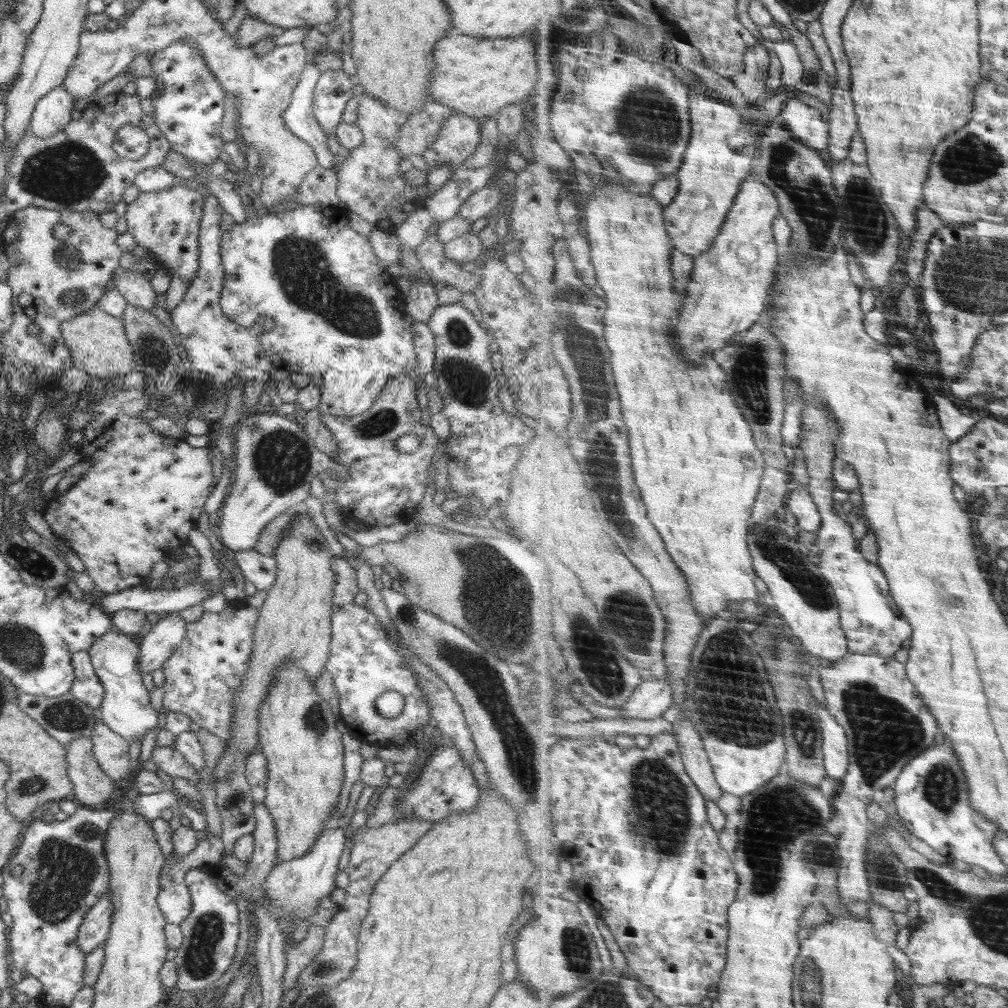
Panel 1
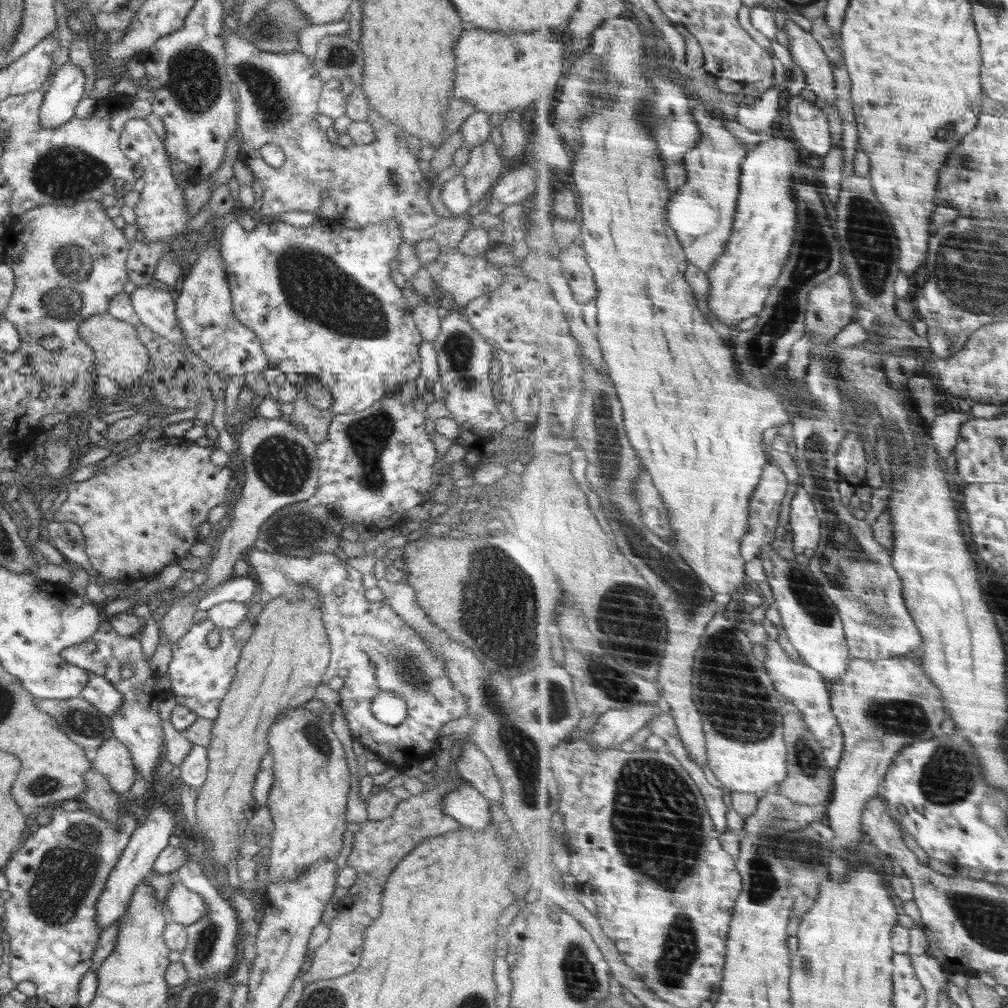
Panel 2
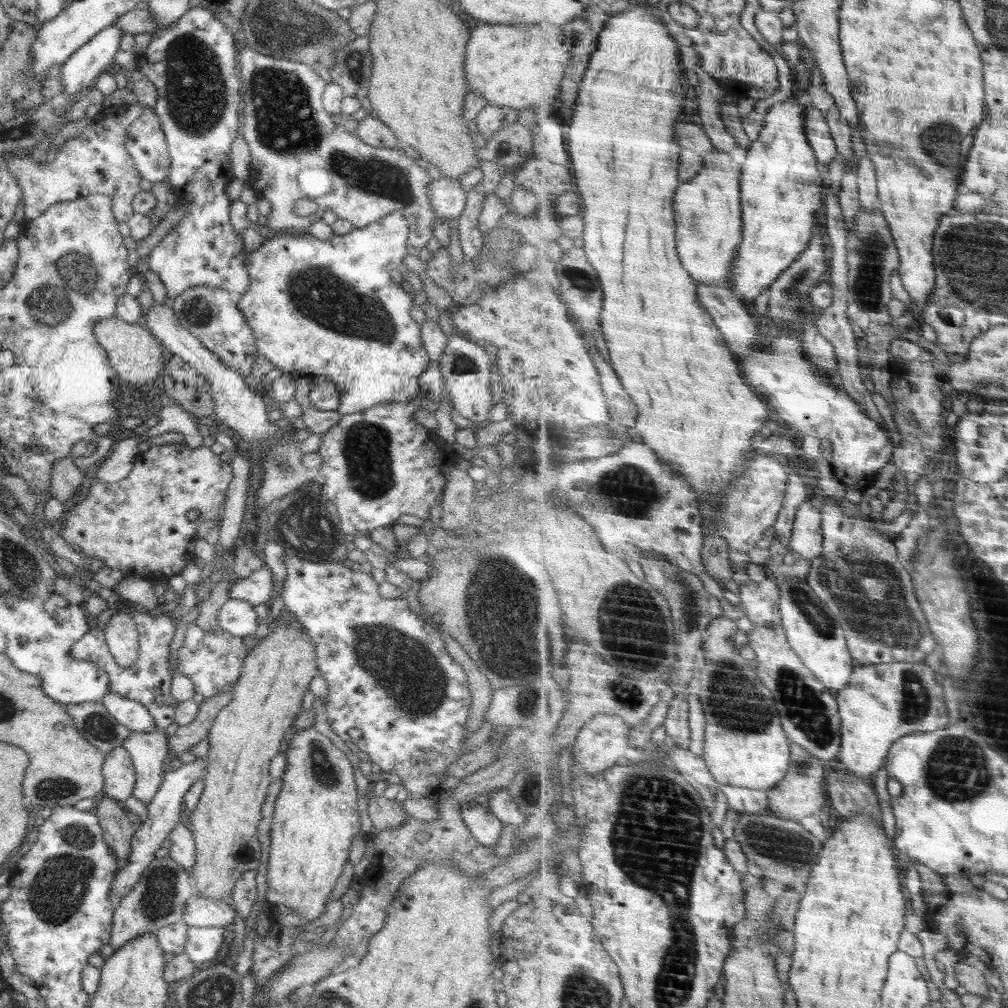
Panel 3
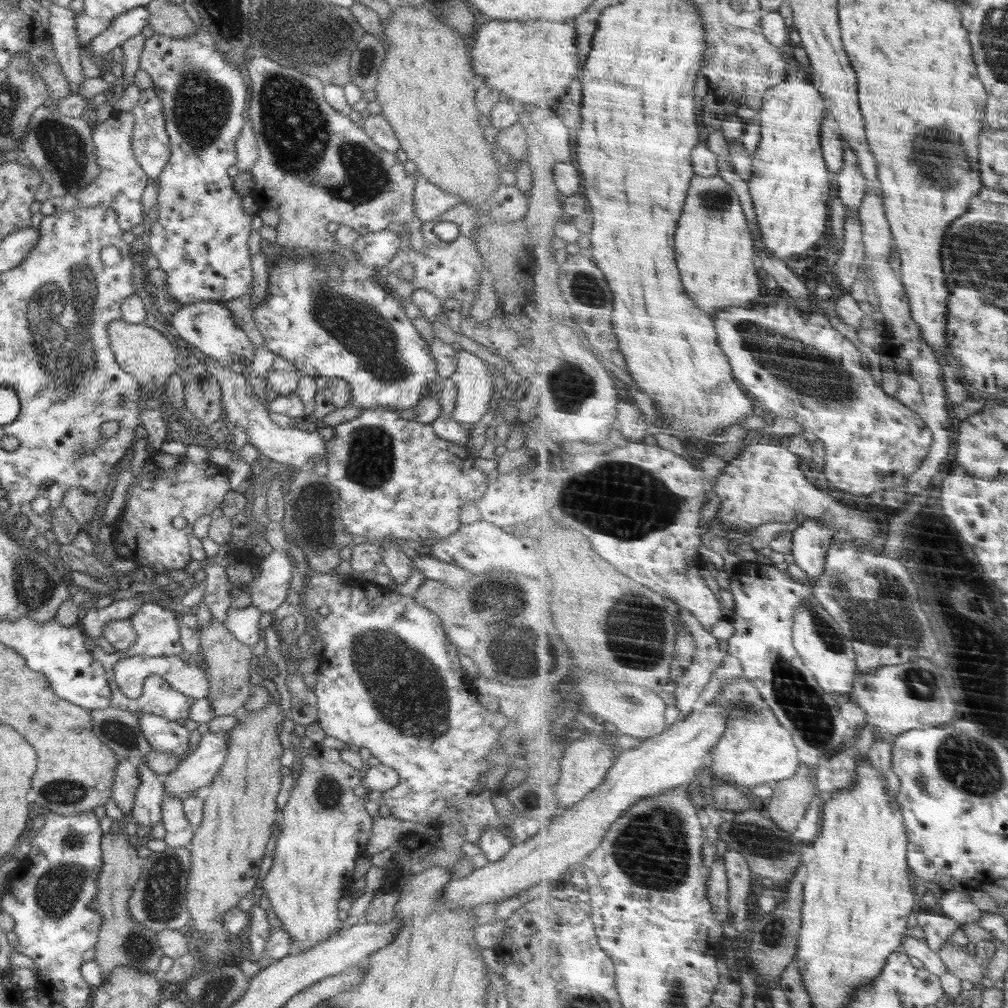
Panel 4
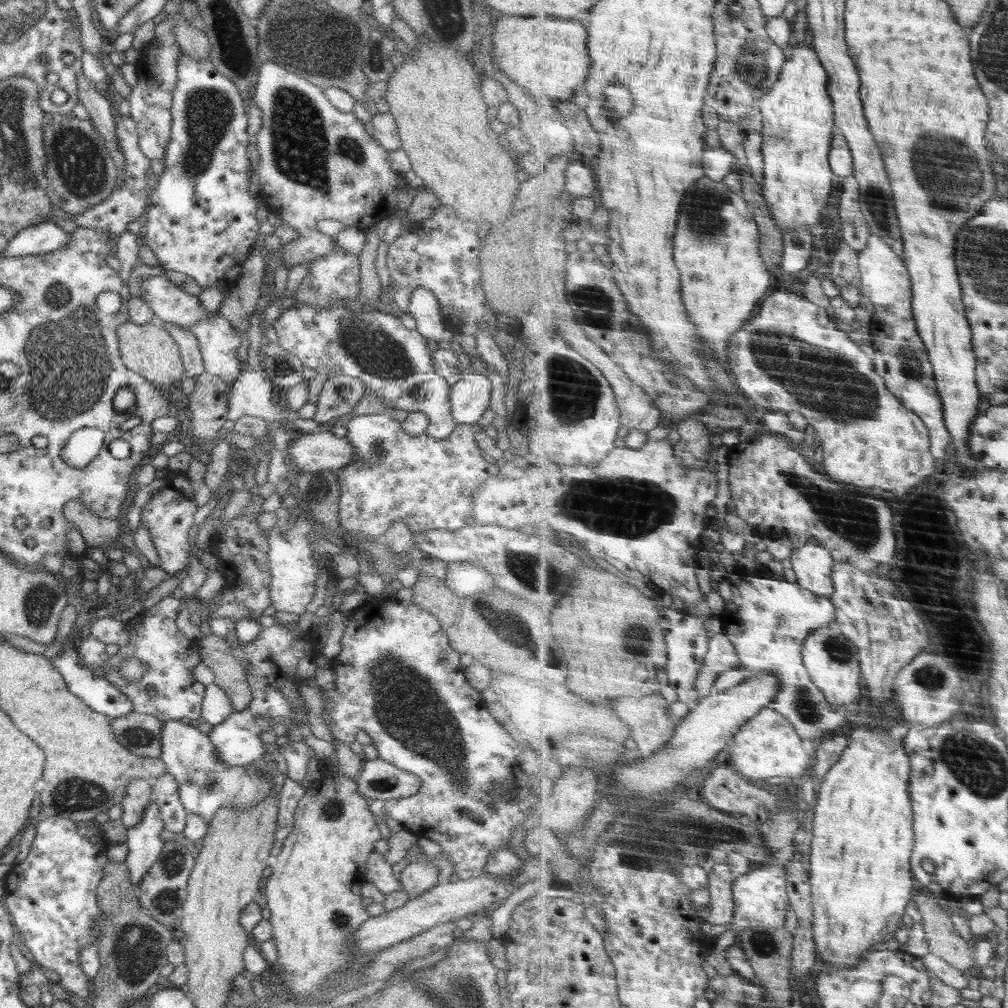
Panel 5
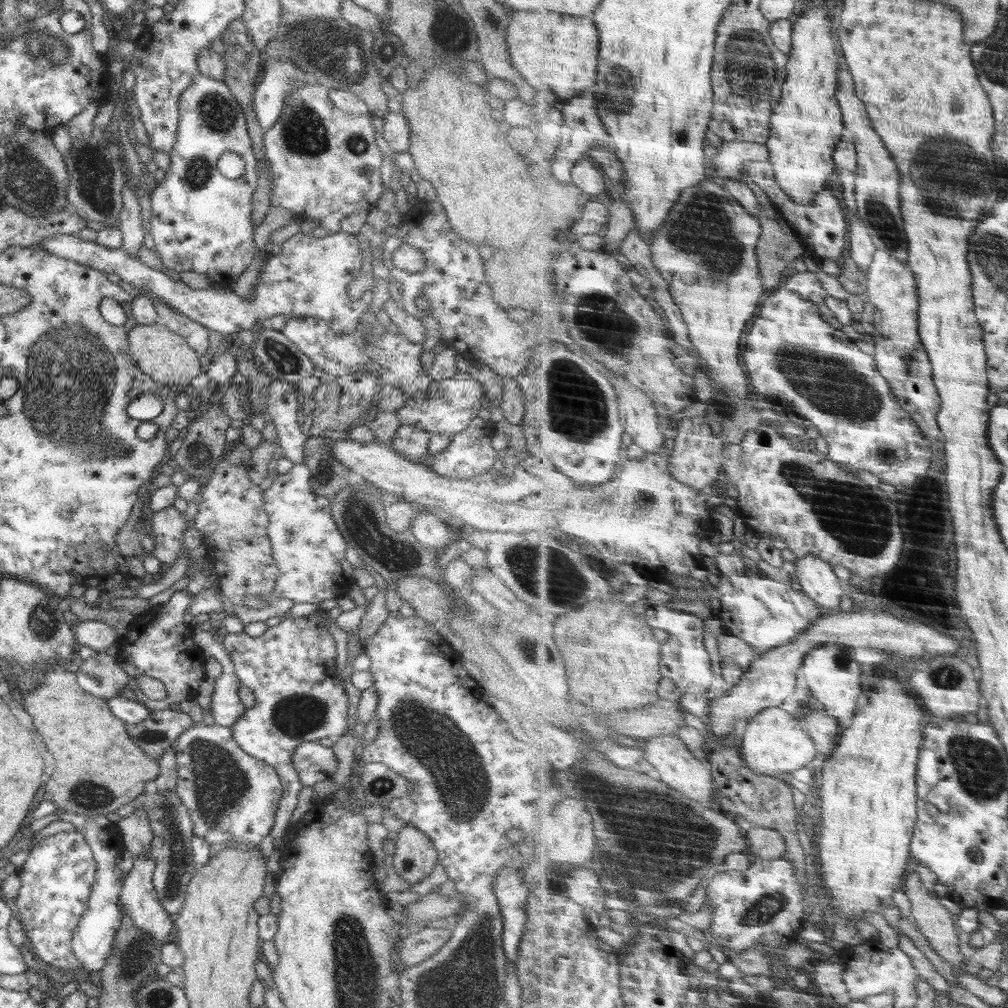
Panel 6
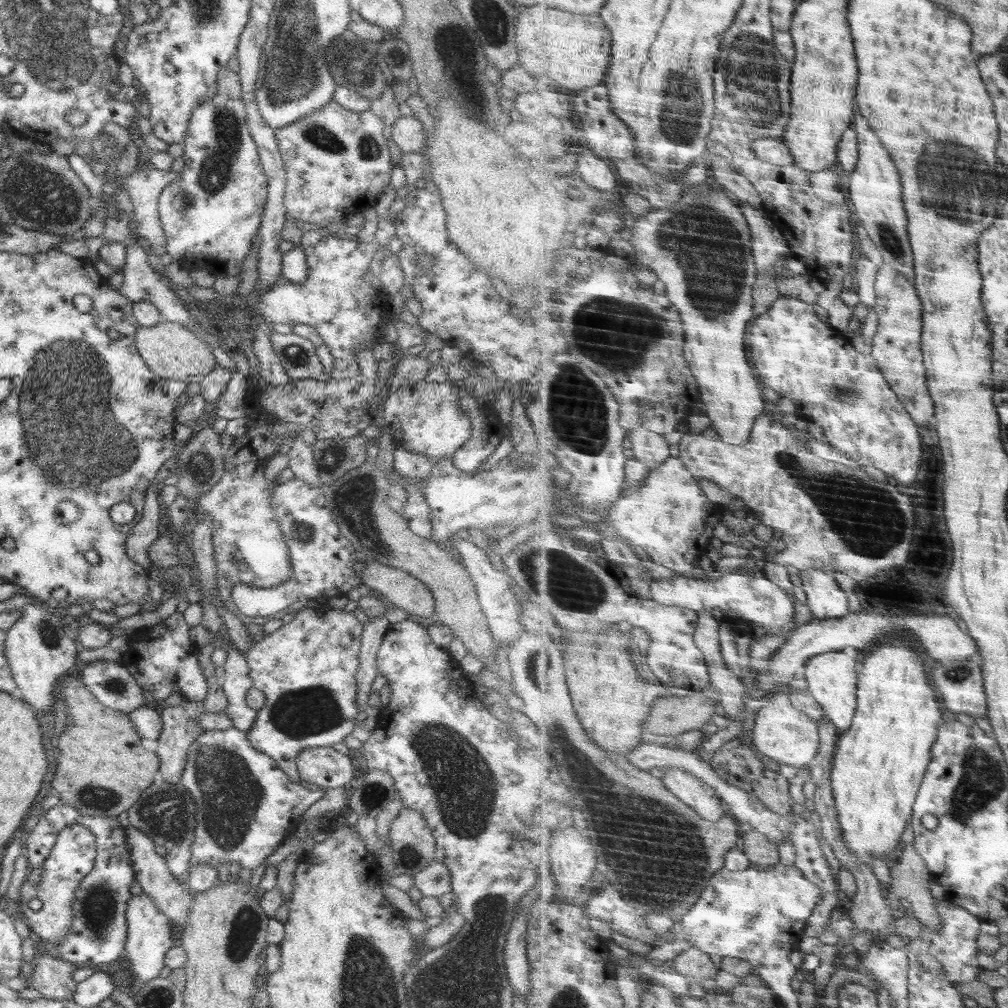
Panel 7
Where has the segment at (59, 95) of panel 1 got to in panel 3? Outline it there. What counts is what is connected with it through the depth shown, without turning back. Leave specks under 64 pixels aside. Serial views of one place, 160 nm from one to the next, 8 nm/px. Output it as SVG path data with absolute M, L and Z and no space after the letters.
M112 24L98 32L84 46L80 46L64 62L60 83L73 102L87 91L87 87L108 64L114 62L114 54L119 50L119 40L124 33Z

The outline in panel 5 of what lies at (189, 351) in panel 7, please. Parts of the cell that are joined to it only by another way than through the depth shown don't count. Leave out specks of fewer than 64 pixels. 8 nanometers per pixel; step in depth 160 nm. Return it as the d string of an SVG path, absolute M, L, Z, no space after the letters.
M128 321L121 324L116 329L116 332L119 340L120 355L122 355L122 361L124 361L124 365L128 370L137 372L156 387L163 384L171 385L184 374L179 346L164 327L152 323L140 325Z

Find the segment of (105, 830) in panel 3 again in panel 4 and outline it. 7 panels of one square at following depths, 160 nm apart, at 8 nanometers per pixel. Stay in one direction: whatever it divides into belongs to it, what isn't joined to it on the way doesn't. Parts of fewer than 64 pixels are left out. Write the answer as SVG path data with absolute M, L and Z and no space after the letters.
M113 830L101 837L101 851L103 865L97 882L97 899L92 908L103 916L95 954L95 961L103 972L103 982L110 976L113 968L124 965L138 967L155 976L160 959L164 956L157 941L157 932L148 930L135 922L127 905L127 900L132 896L134 885L142 872L141 858L138 857L137 848L127 841L126 835Z

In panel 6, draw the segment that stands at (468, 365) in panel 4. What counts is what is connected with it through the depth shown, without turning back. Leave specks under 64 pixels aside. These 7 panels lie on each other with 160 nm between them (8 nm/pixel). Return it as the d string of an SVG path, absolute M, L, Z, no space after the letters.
M458 376L444 380L433 380L427 392L421 392L419 396L408 398L402 408L396 410L401 424L416 425L432 435L448 435L452 438L461 433L470 421L477 416L485 389L480 381L471 376Z

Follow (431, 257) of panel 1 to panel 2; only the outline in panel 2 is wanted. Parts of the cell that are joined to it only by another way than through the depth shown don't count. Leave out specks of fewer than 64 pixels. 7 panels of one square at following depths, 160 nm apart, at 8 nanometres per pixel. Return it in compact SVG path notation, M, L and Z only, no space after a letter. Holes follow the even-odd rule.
M225 30L224 39L226 69L228 79L234 87L234 94L238 105L238 135L240 137L240 150L246 154L246 162L250 170L258 178L263 194L260 214L279 221L281 214L286 212L318 212L322 199L322 192L328 190L330 197L334 198L336 209L341 220L354 221L360 226L385 225L388 220L394 219L400 223L400 232L404 241L417 243L429 238L435 240L440 246L440 254L435 261L422 264L433 278L438 287L442 287L454 297L458 304L468 304L486 292L493 291L503 281L506 270L494 267L488 258L474 258L465 256L459 249L466 231L470 228L470 221L466 216L458 215L456 218L444 218L435 212L428 200L431 189L431 180L423 174L423 164L410 153L407 144L408 135L400 128L384 119L374 110L370 111L368 120L374 129L375 142L368 146L349 146L342 148L335 144L335 140L328 140L326 131L322 131L316 116L318 113L318 100L324 82L314 69L312 61L300 49L287 53L271 53L259 49L255 44L240 36L240 32L233 33ZM265 144L275 144L284 153L284 164L279 168L268 165L260 149Z

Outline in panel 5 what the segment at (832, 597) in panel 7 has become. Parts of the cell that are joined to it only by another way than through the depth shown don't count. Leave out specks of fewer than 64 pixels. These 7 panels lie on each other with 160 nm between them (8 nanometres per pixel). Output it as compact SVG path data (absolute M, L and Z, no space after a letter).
M812 540L804 548L794 549L791 560L798 583L803 588L826 598L832 598L832 594L836 594L836 563L831 550Z

